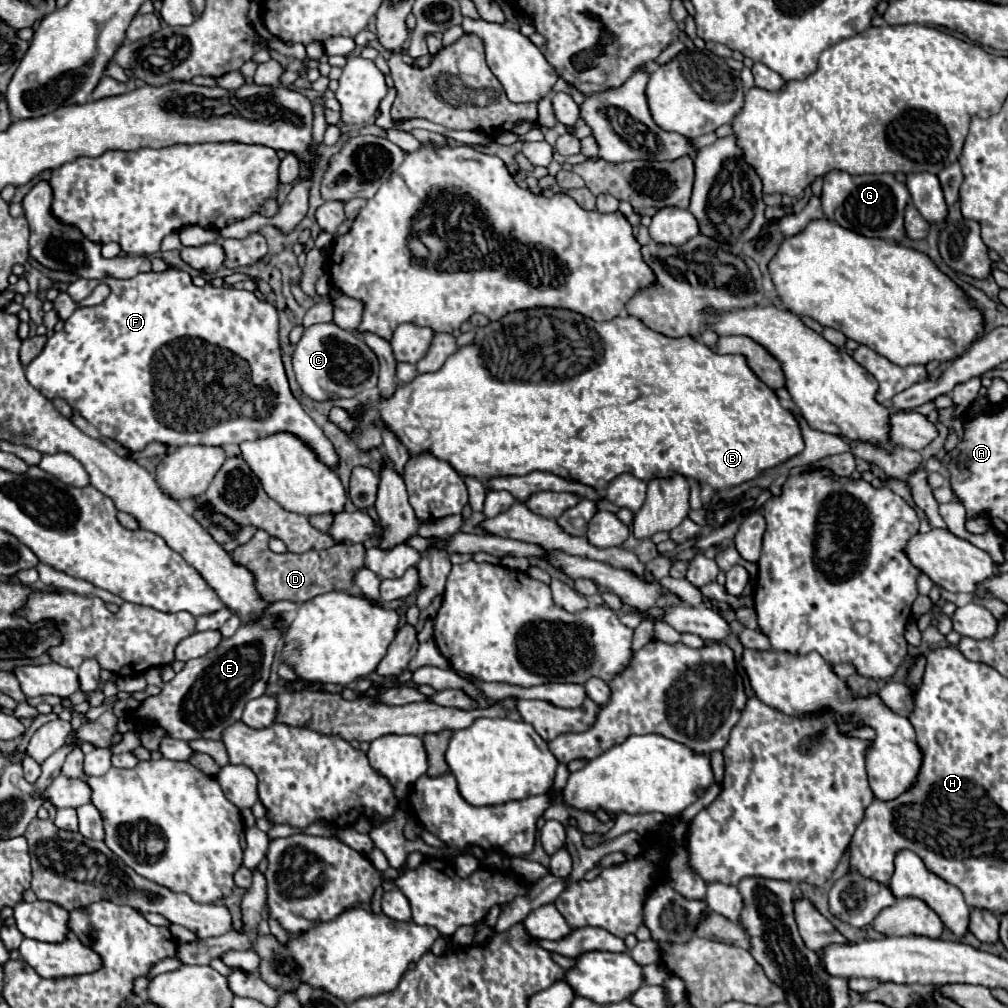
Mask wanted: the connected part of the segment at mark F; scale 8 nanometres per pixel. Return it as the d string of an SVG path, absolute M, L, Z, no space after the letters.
M168 267L162 273L138 273L132 279L114 279L114 277L106 277L102 281L94 281L94 279L78 279L74 283L70 283L68 287L68 295L74 301L82 301L86 299L96 285L108 285L110 287L110 295L94 307L80 307L74 311L74 315L64 323L64 329L54 333L52 337L48 337L46 347L42 349L42 353L30 363L30 367L26 367L26 377L30 381L30 385L34 385L44 397L54 399L54 397L62 397L68 401L68 405L78 411L86 421L90 421L104 437L118 441L122 447L130 449L130 451L142 451L148 443L152 441L160 441L164 445L168 445L170 449L180 447L180 445L226 445L226 443L242 443L246 439L260 439L278 431L290 431L294 435L298 435L300 439L304 439L320 457L320 461L324 461L330 467L336 467L338 463L338 455L332 447L332 443L328 441L328 437L322 433L322 429L312 421L312 417L308 417L302 409L302 405L294 399L294 395L290 393L290 385L284 373L284 365L282 365L282 357L280 357L280 343L278 343L278 311L274 305L270 305L268 301L260 301L252 291L238 291L234 287L212 287L212 285L204 285L204 287L196 287L190 279L188 273L180 271L180 269L172 269Z

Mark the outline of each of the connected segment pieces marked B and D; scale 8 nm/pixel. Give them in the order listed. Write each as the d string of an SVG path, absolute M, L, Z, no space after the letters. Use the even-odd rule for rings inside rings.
M530 309L530 311L508 313L500 321L492 321L486 327L478 327L476 343L460 347L454 355L448 357L448 361L442 365L440 371L416 375L412 383L400 385L394 397L380 399L368 405L380 411L382 421L408 447L410 455L430 451L434 453L434 457L448 461L460 475L470 475L480 481L488 481L500 475L528 475L532 471L546 471L562 479L588 485L598 493L604 493L608 485L622 473L632 473L642 481L682 475L686 479L698 481L702 487L710 485L714 493L718 493L718 489L728 491L740 483L752 481L754 477L758 477L758 473L764 473L766 469L772 469L788 461L790 457L798 455L804 449L802 431L798 429L796 417L780 405L774 389L762 385L762 381L754 377L750 365L746 365L746 357L714 353L710 347L688 335L676 339L666 337L662 333L648 329L642 321L628 314L598 323L568 309Z
M258 529L256 535L246 543L234 549L234 561L246 565L256 575L256 587L266 601L294 601L302 605L304 601L328 593L328 591L350 591L354 587L354 577L364 569L366 549L364 545L340 545L326 551L306 551L302 555L282 553L276 555L268 549L266 531Z

